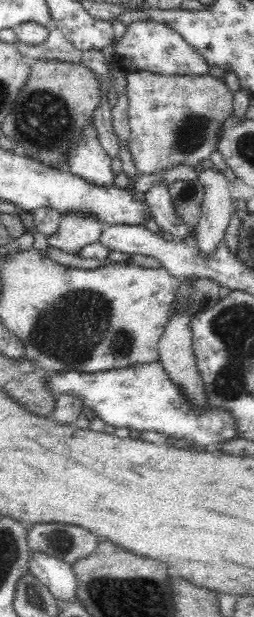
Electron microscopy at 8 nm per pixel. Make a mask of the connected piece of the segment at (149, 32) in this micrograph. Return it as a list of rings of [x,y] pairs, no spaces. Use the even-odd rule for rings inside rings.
[[[132,23],[121,36],[121,39],[115,43],[115,54],[112,61],[123,72],[132,73],[137,71],[147,71],[150,73],[159,73],[164,75],[203,75],[208,73],[208,64],[205,59],[195,49],[191,48],[176,32],[173,32],[165,25],[157,23]]]

